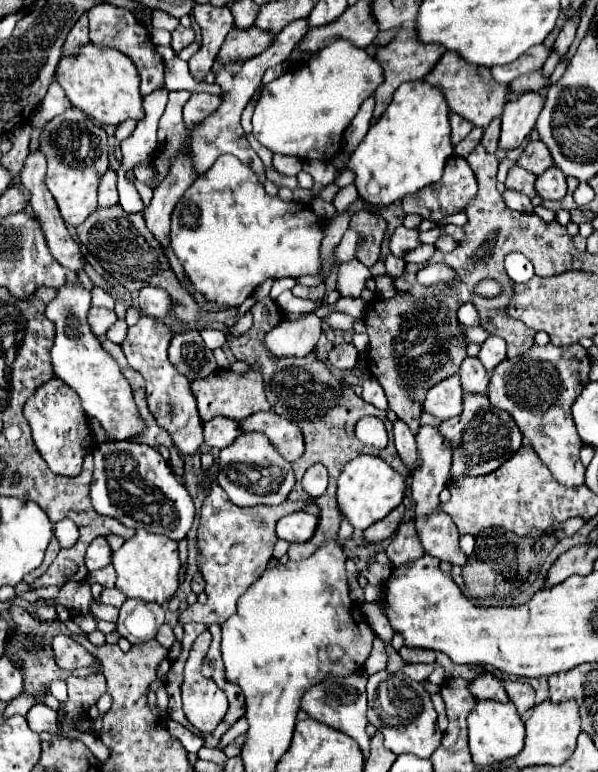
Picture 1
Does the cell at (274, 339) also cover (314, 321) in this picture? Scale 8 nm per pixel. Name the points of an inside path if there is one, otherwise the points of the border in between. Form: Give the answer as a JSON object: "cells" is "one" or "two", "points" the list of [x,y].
{"cells":"one","points":[[294,331]]}

